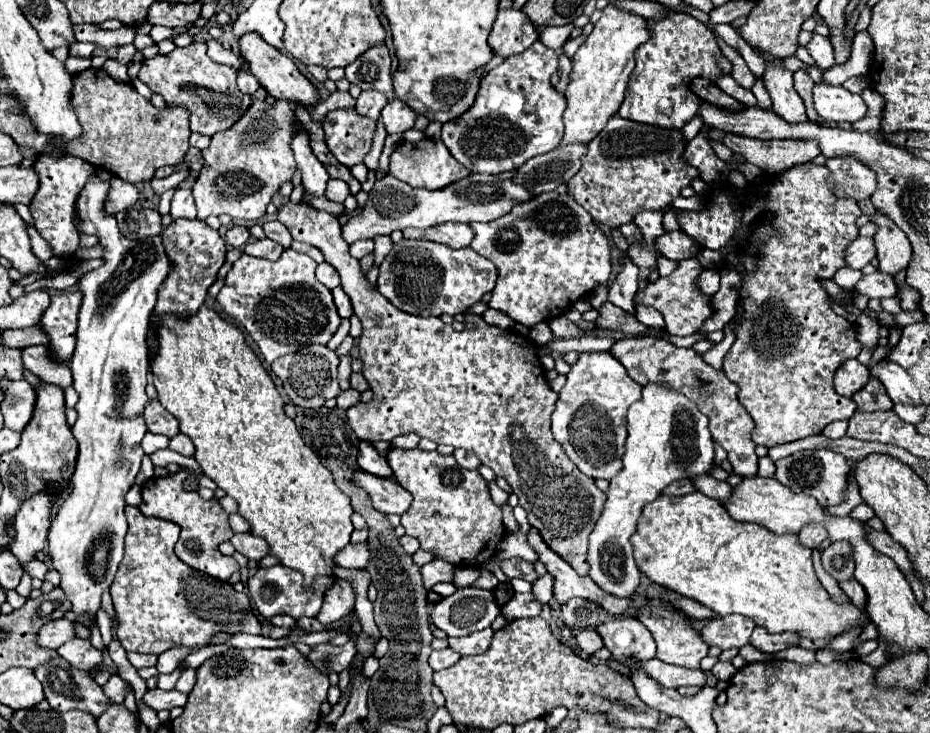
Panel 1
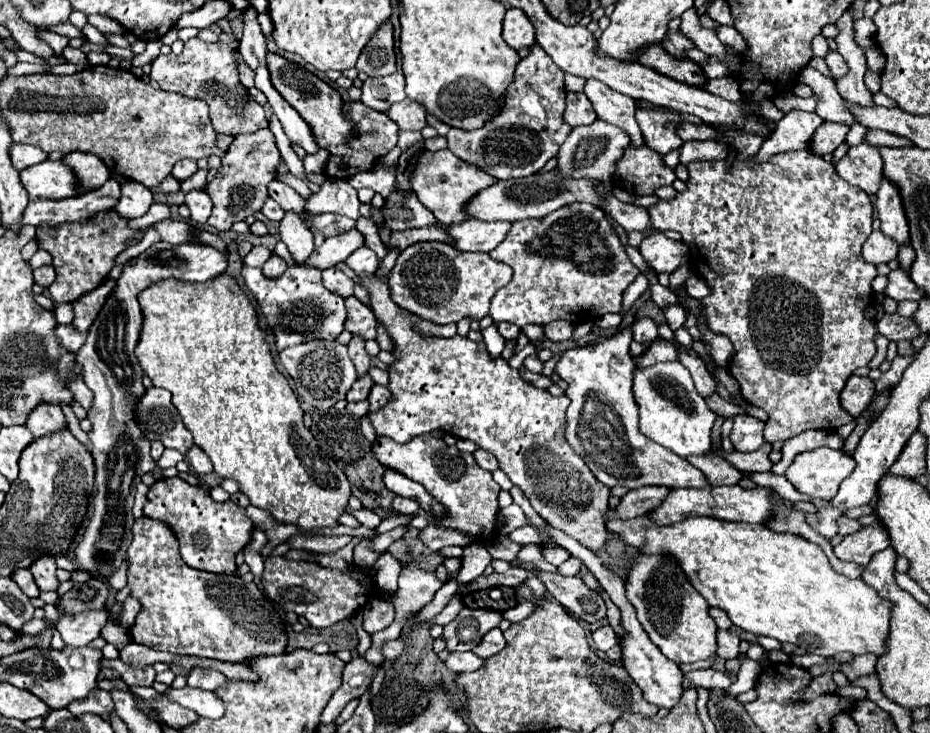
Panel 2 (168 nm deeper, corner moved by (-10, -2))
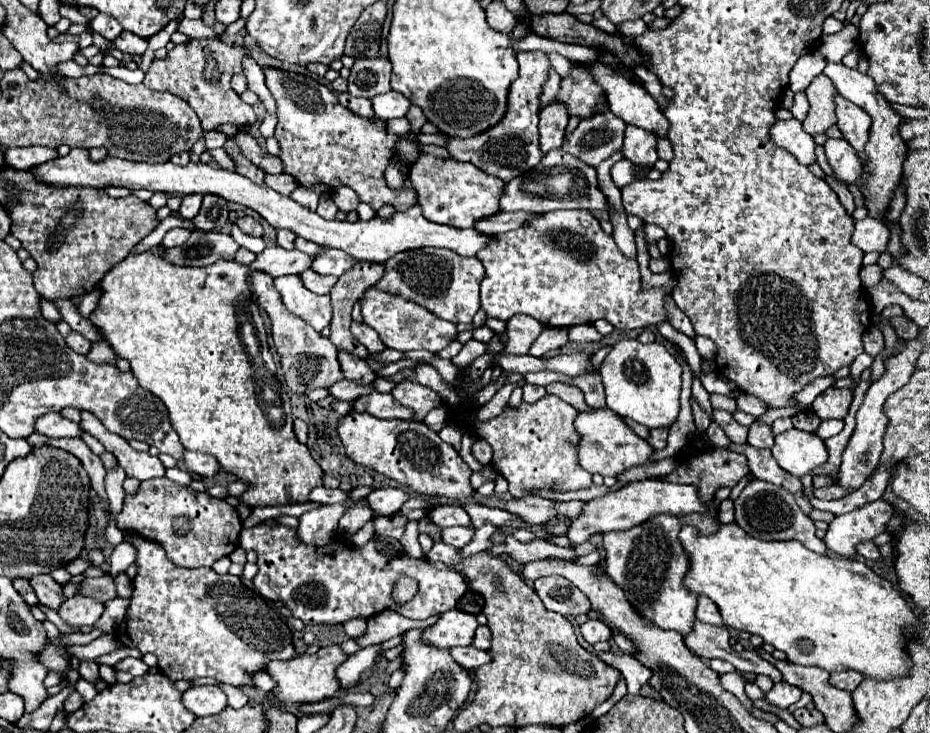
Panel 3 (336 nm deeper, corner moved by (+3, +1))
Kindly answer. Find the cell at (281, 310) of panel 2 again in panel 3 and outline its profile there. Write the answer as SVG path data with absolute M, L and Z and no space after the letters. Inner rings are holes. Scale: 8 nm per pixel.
M299 276L275 278L275 288L283 298L289 312L303 318L317 332L321 332L331 322L331 300L329 296L317 296L309 292Z

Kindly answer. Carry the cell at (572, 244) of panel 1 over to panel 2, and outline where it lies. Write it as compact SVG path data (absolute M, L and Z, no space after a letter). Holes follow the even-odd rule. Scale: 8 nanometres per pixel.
M570 203L542 219L514 221L510 227L510 233L496 249L490 251L490 257L496 261L502 261L514 269L512 281L508 285L504 285L490 301L490 317L496 323L510 321L518 327L524 327L530 323L546 325L556 319L572 321L578 325L582 321L590 321L590 319L602 317L606 313L618 313L624 289L640 273L630 263L626 249L622 247L616 231L612 229L610 221L606 219L604 211L590 203Z

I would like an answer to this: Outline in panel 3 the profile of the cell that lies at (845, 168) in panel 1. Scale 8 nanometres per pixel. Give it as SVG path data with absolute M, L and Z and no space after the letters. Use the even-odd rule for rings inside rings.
M827 138L825 154L827 154L827 160L829 160L831 168L835 170L837 178L841 178L845 184L855 184L859 180L861 160L847 140Z

